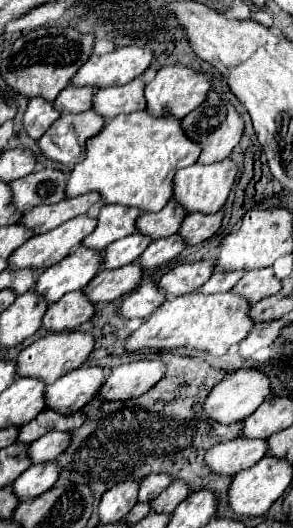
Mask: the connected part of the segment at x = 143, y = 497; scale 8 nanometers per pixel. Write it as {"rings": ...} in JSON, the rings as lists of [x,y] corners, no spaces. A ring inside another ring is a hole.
{"rings":[[[151,475],[151,477],[147,477],[147,479],[143,479],[141,481],[141,487],[139,487],[139,497],[137,497],[137,501],[139,503],[149,503],[149,501],[153,501],[165,487],[169,487],[173,481],[171,481],[171,477],[167,477],[167,475]]]}

